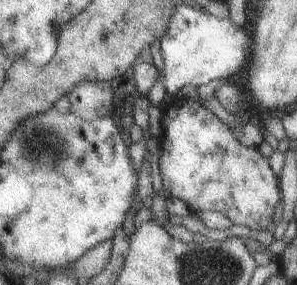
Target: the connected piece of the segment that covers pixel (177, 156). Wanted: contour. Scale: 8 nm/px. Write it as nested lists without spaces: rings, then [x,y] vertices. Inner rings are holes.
[[[176,95],[164,102],[161,110],[159,123],[164,141],[158,165],[166,193],[186,201],[195,215],[207,211],[222,213],[234,224],[248,227],[252,234],[269,229],[276,211],[276,201],[280,199],[276,173],[272,171],[269,159],[258,148],[242,145],[232,129],[204,107],[200,100]]]

